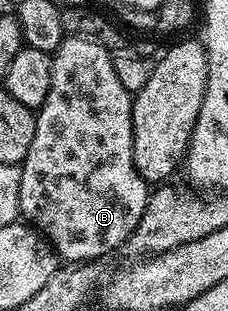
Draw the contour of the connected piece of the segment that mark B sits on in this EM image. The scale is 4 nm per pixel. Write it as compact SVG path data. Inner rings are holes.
M64 36L63 42L51 54L49 95L45 95L45 103L37 110L37 127L33 131L33 143L29 147L29 155L25 155L21 166L19 212L22 220L38 230L47 244L67 263L95 263L100 260L98 257L103 257L114 249L122 250L137 227L137 223L141 223L141 215L147 206L149 182L141 176L133 163L133 119L131 118L133 94L125 91L121 79L117 79L117 71L113 71L111 55L112 50L105 48L101 43L89 43L89 39Z

